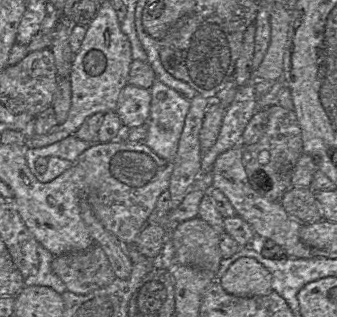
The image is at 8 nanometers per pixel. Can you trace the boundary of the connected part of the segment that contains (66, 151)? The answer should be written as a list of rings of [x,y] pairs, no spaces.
[[[70,135],[56,143],[40,148],[25,149],[25,158],[31,172],[37,174],[35,162],[40,157],[59,157],[76,163],[78,156],[87,150],[92,144]]]

